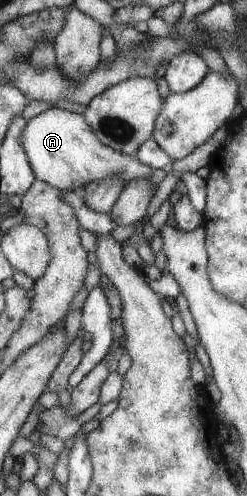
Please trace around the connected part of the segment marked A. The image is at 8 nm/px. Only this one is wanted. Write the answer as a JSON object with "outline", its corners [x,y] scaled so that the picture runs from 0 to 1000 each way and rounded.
{"outline":[[[231,214],[109,244],[85,290],[109,308],[142,359],[194,367],[251,387],[320,387],[324,377],[441,357],[486,357],[502,369],[498,381],[530,365],[599,361],[632,387],[672,355],[668,345],[571,329],[555,315],[534,317],[421,292],[385,274],[332,230],[267,224]]]}

